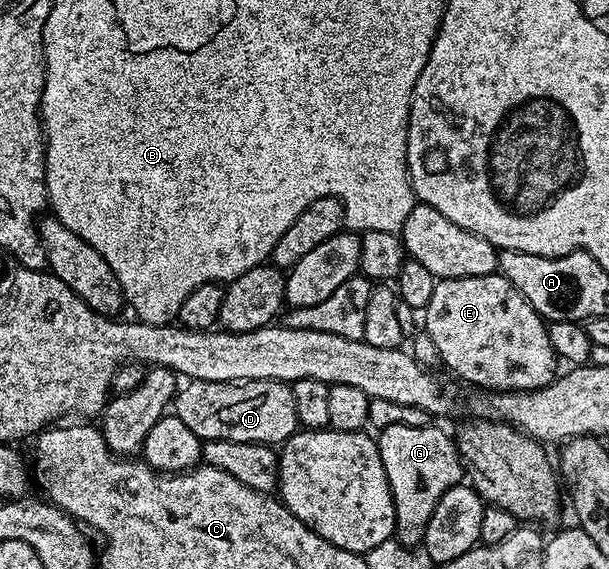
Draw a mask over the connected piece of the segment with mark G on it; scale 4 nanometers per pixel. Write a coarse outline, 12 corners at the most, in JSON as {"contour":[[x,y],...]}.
{"contour":[[433,426],[379,429],[395,539],[424,539],[461,483],[456,441]]}

